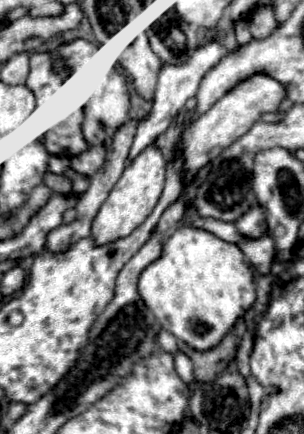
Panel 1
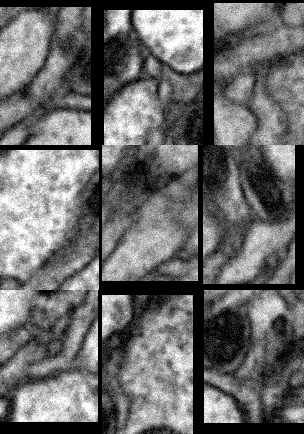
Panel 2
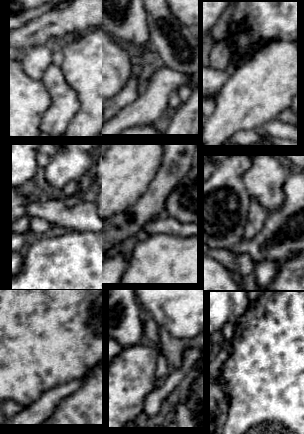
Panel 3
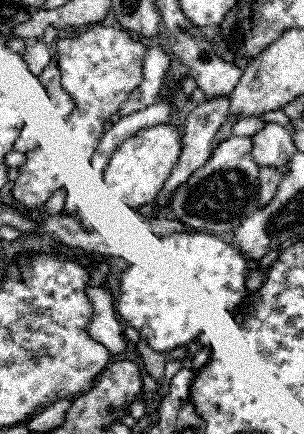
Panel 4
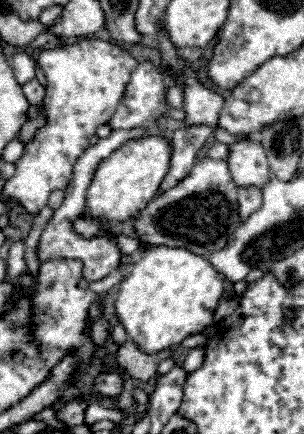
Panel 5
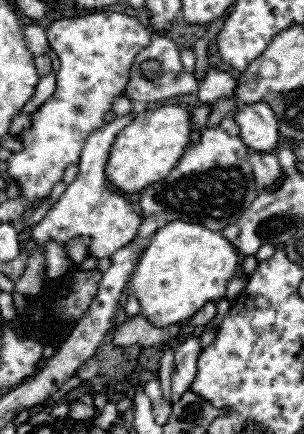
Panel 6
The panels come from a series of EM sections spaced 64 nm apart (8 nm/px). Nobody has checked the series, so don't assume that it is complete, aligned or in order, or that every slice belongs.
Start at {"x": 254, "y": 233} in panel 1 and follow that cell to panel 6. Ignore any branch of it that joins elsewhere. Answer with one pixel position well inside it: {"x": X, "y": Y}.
{"x": 267, "y": 170}

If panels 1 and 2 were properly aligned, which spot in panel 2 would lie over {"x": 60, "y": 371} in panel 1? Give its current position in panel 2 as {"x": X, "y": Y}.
{"x": 49, "y": 242}

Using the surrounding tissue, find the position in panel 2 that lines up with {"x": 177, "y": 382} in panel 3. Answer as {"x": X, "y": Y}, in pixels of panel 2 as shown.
{"x": 177, "y": 117}

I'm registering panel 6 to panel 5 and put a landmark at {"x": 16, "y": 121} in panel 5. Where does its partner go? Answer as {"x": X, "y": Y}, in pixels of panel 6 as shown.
{"x": 31, "y": 97}

